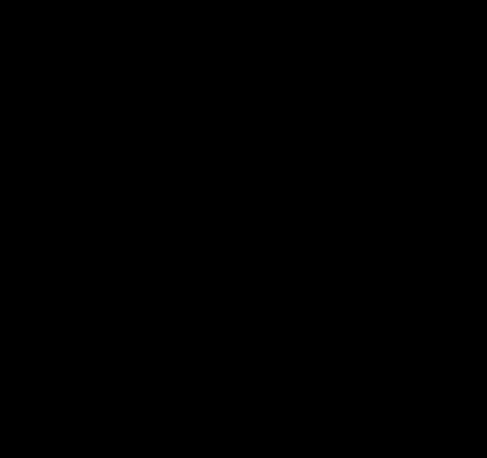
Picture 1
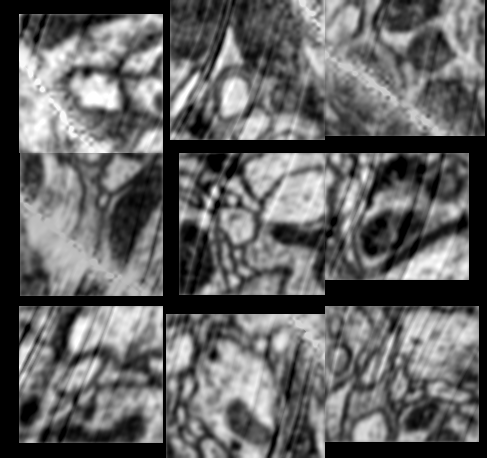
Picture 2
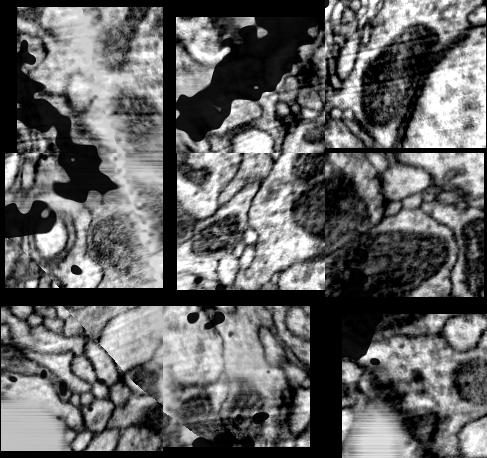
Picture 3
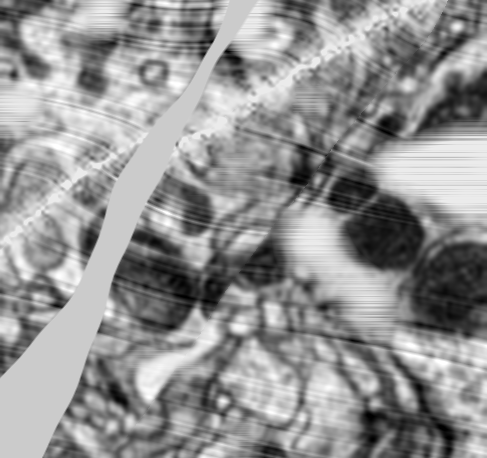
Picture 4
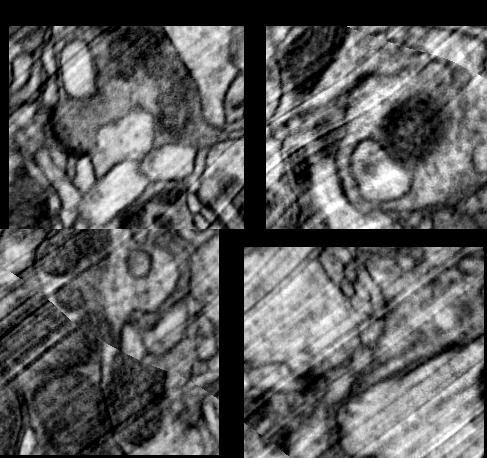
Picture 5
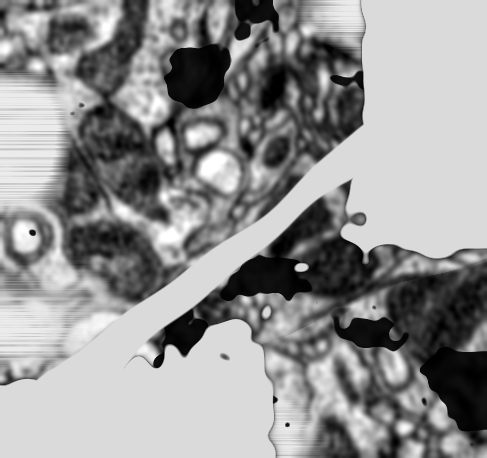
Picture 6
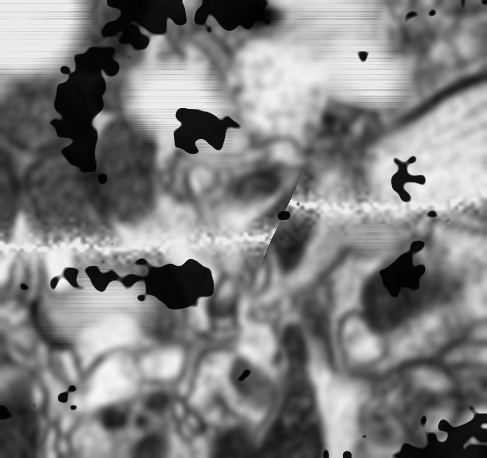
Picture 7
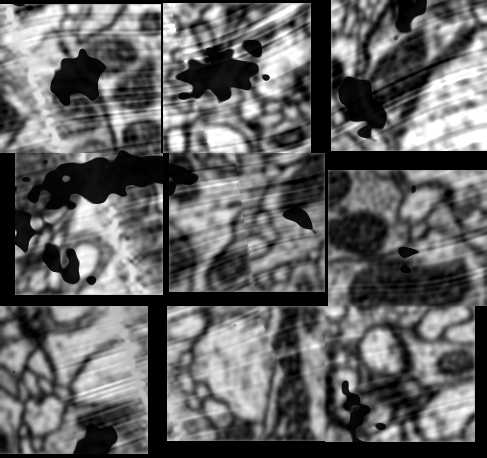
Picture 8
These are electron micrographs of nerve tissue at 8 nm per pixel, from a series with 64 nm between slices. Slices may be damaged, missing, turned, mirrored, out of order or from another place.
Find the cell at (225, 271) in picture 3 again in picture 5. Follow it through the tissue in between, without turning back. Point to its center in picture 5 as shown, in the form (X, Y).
(270, 90)

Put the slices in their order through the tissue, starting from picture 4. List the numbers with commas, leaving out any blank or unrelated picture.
4, 3, 6, 8, 2, 7, 5

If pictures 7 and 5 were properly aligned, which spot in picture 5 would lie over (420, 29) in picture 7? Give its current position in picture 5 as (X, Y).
(398, 296)

